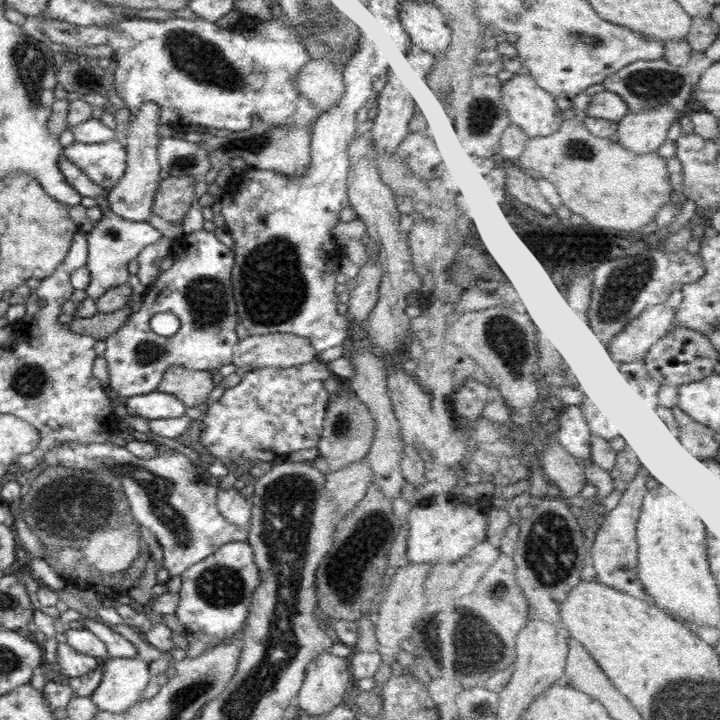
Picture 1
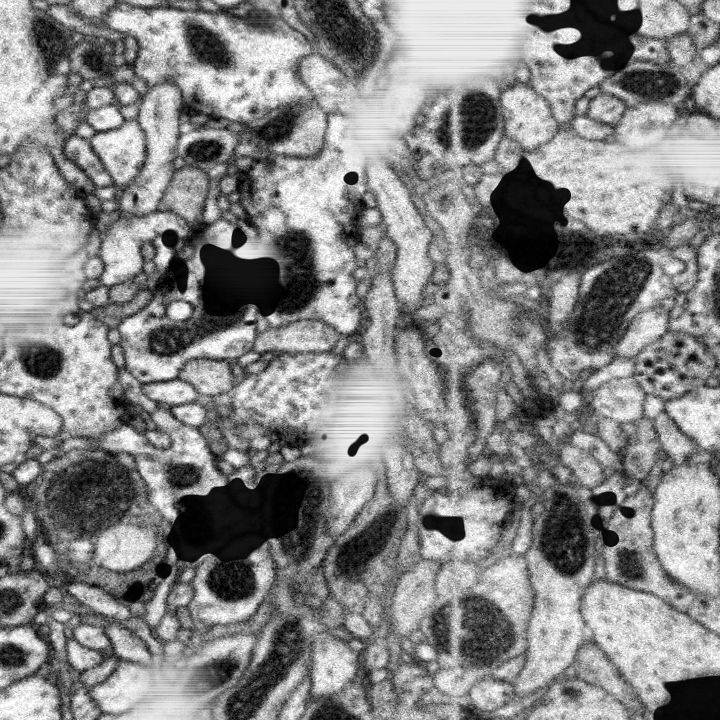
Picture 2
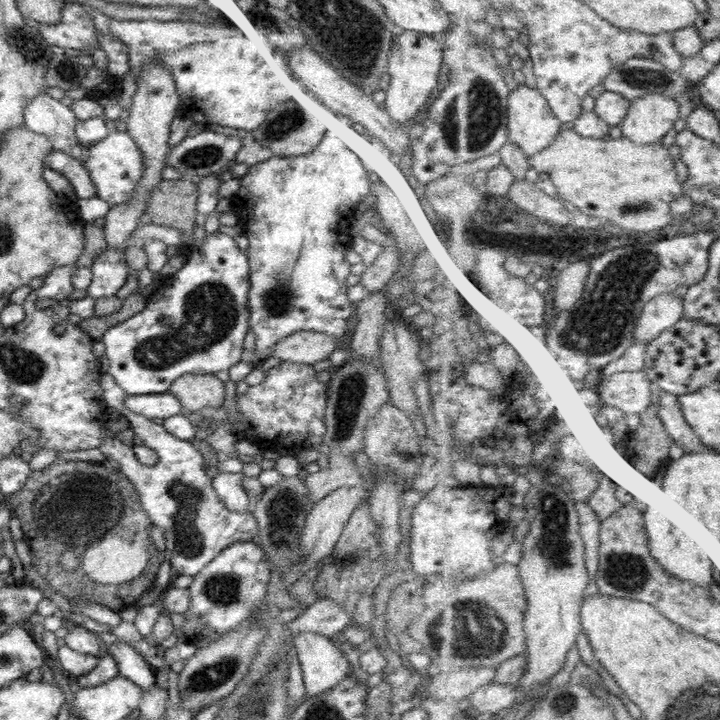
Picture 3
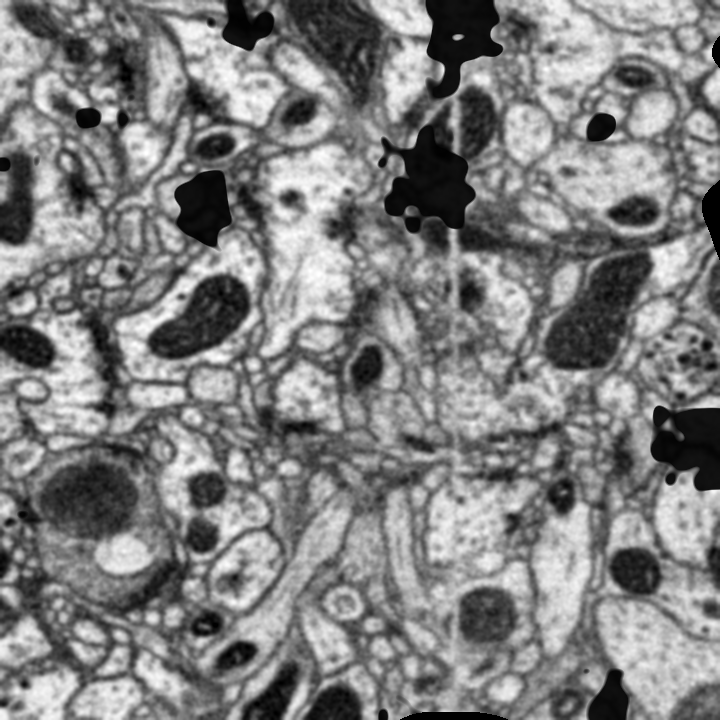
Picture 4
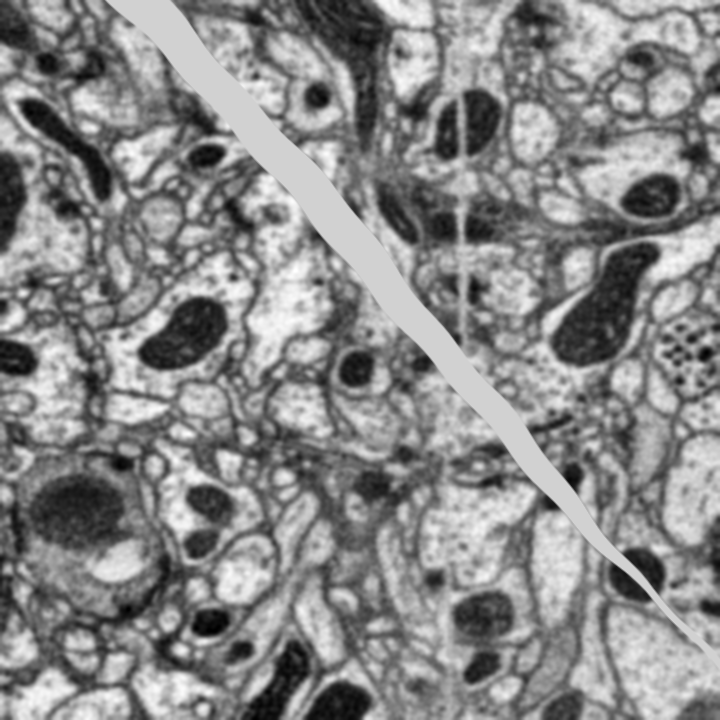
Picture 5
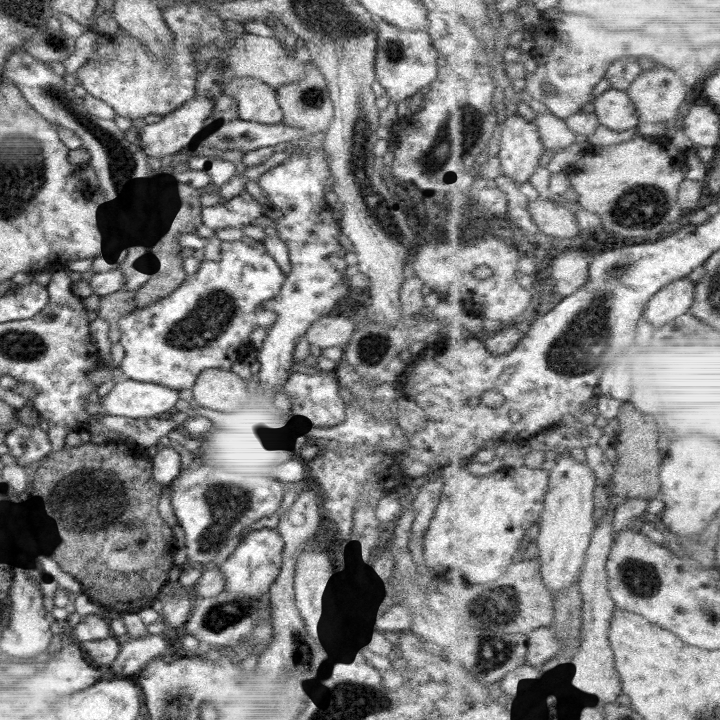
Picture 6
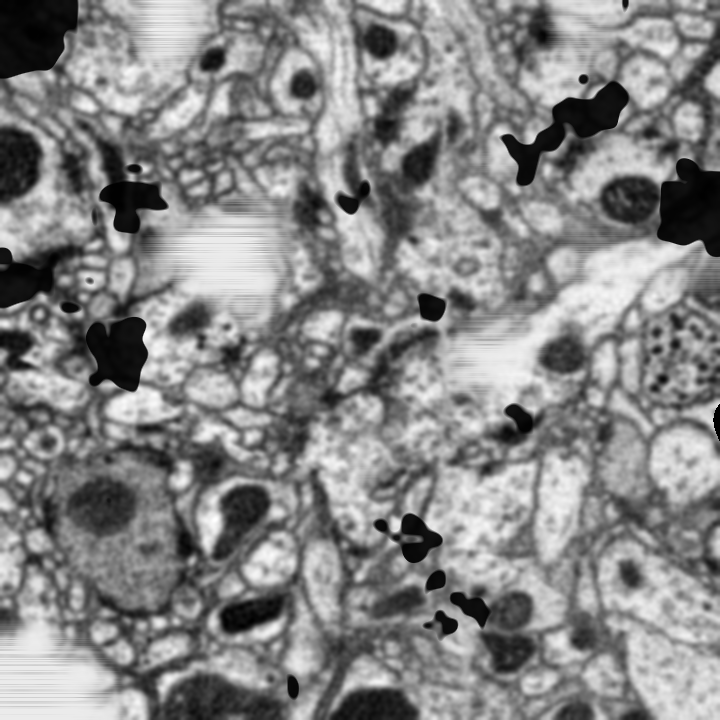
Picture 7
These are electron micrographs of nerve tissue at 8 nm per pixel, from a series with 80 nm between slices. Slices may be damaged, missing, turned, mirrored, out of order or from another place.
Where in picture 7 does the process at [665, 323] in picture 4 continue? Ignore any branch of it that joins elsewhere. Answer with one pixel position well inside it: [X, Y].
[668, 289]

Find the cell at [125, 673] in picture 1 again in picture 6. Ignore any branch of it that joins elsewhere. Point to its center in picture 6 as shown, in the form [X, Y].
[103, 711]

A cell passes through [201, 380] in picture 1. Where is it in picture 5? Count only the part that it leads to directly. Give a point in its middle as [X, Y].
[204, 400]

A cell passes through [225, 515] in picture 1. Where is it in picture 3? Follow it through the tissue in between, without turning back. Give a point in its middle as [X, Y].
[228, 487]

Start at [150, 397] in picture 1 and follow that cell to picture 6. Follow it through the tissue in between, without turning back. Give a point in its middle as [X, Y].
[128, 399]

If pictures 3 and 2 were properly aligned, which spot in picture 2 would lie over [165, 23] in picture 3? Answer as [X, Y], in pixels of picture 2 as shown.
[175, 14]

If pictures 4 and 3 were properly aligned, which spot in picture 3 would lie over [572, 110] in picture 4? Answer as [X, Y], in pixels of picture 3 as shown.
[574, 108]

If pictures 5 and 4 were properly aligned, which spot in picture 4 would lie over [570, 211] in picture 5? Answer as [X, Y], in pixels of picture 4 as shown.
[559, 221]

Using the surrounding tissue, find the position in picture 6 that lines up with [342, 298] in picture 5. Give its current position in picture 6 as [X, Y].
[357, 284]

